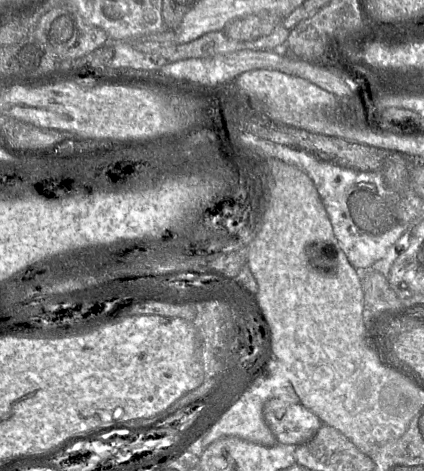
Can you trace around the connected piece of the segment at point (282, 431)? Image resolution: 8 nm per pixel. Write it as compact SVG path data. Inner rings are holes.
M270 399L263 407L264 419L283 446L298 446L310 441L322 426L321 420L301 403Z

